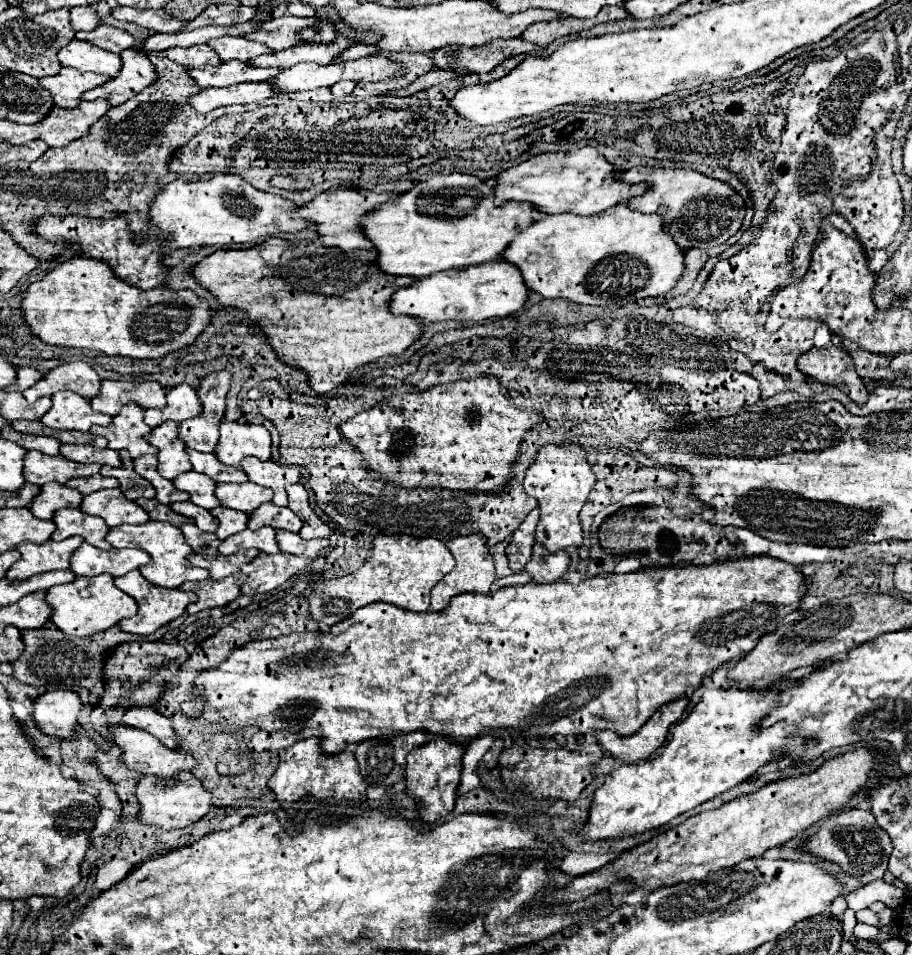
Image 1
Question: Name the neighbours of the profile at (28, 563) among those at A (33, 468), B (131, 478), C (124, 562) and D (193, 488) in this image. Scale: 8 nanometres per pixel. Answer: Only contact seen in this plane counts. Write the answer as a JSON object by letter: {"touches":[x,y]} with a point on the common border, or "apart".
{"A":"apart","B":"apart","C":{"touches":[73,553]},"D":"apart"}

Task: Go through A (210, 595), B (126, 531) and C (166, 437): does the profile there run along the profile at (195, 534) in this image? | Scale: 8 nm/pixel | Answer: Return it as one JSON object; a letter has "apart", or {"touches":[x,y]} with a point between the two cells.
{"A":"apart","B":{"touches":[185,540]},"C":"apart"}

